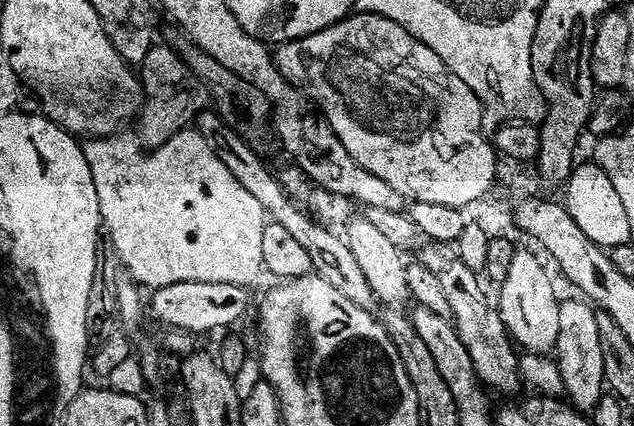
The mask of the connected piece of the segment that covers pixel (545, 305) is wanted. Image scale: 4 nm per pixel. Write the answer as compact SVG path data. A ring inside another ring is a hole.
M517 250L513 257L513 264L510 265L509 277L504 283L499 284L500 303L498 299L498 310L500 320L508 328L508 334L525 352L534 355L551 356L556 349L558 341L558 313L560 312L561 296L556 296L556 287L548 276L548 271L528 251Z

